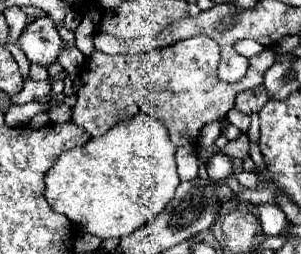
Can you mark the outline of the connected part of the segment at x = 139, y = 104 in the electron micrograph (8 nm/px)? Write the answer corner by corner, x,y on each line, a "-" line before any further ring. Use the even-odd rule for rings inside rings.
194,36
174,46
138,56
108,56
96,50
84,58
78,72
82,86
76,92
78,102
72,108
72,120
86,128
92,138
98,138
116,124
144,112
168,128
170,140
176,148
196,146
200,130
206,124
226,118
228,110
234,106
236,94
260,86
264,72
276,60
274,50
264,48
250,58
246,76
240,82
228,84
216,76
218,50
218,44
206,36

